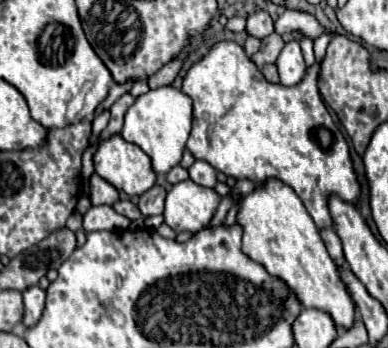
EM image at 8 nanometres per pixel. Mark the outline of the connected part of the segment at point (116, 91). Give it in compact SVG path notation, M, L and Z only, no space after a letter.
M127 81L124 84L115 84L110 88L108 96L106 99L97 107L94 117L98 116L102 111L110 109L113 103L119 99L125 93L128 93L133 85L133 81Z

